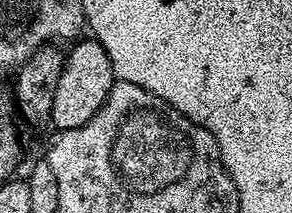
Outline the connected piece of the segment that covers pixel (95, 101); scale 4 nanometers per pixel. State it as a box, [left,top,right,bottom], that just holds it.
[49,36,115,131]

